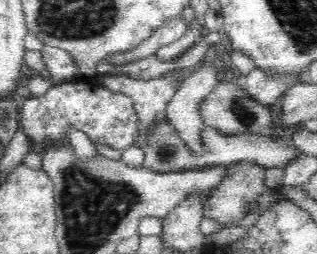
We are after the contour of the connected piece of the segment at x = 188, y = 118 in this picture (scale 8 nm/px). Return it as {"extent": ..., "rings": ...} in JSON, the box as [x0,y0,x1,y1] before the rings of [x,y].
{"extent":[165,59,216,153],"rings":[[[203,59],[202,65],[198,65],[180,85],[165,110],[165,114],[192,152],[200,153],[203,148],[199,141],[199,129],[204,122],[198,114],[198,107],[204,101],[203,97],[216,87],[216,74],[216,67]]]}

